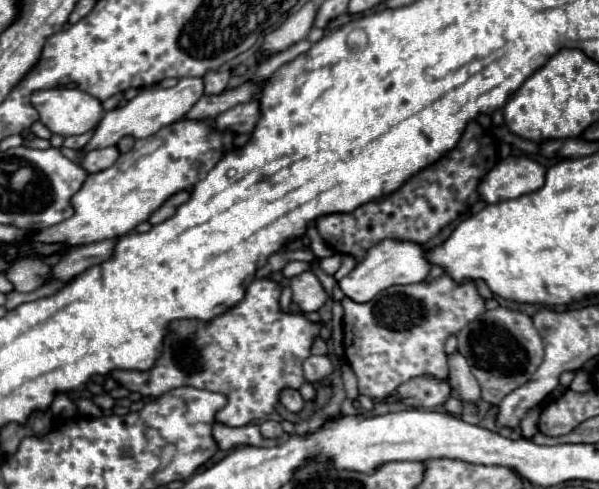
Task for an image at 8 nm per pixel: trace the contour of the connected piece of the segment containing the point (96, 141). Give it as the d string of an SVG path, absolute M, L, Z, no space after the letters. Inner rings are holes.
M188 76L188 78L180 78L178 84L172 86L172 88L160 88L160 86L142 88L142 90L138 92L138 96L132 98L126 106L122 106L122 108L114 108L114 110L110 110L110 112L104 114L104 118L100 120L100 124L98 124L98 128L96 128L96 132L94 132L94 136L92 136L92 140L90 140L88 146L82 150L82 154L88 152L88 150L94 150L94 148L114 146L114 144L118 144L118 140L124 138L124 136L132 136L132 138L136 138L136 140L138 140L138 138L148 138L148 136L152 136L152 134L156 134L160 128L170 126L170 124L182 120L184 114L186 114L186 112L188 112L188 110L190 110L190 108L192 108L202 96L204 96L204 80L202 80L202 78L192 78L192 76Z

